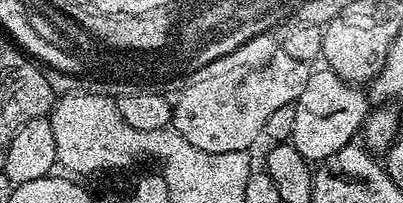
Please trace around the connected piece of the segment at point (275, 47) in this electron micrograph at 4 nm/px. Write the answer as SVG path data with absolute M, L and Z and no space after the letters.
M275 35L261 36L256 46L256 52L238 61L233 68L209 71L209 76L186 85L184 93L175 98L170 124L190 146L198 146L198 150L206 150L206 154L248 152L251 144L264 136L266 118L270 118L278 106L295 104L302 90L306 90L309 65L290 58L290 54L280 48Z

